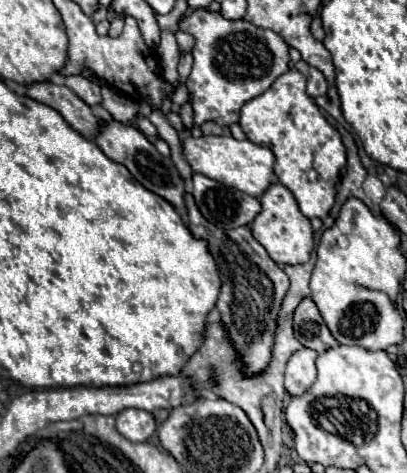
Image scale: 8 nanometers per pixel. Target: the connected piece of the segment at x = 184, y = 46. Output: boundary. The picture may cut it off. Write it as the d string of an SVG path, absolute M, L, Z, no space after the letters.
M177 31L177 33L175 33L175 39L177 39L177 45L179 45L179 51L181 51L181 53L187 53L187 51L191 51L191 49L193 49L195 39L193 39L189 33Z

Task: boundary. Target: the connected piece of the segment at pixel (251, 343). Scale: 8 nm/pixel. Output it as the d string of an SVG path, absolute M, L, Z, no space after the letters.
M187 191L187 219L189 229L197 239L209 241L209 251L217 261L221 273L221 293L217 301L217 309L221 319L229 331L229 339L235 343L243 363L249 373L261 373L269 359L273 347L273 333L277 327L277 313L281 301L289 289L289 279L281 267L267 255L267 251L255 241L249 227L237 229L219 229L211 225L197 209L191 191Z

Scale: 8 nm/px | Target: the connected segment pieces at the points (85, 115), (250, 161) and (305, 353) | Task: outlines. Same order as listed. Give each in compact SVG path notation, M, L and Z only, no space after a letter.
M41 81L41 83L31 83L25 87L25 95L29 99L35 99L39 103L45 103L59 111L65 121L75 127L79 133L83 133L87 139L93 139L99 131L99 119L93 115L91 107L83 103L71 89L65 85L57 85L51 81Z
M203 135L203 137L185 137L181 143L183 149L183 157L189 163L189 167L195 173L201 173L213 181L219 181L221 185L227 187L235 187L247 195L259 197L273 181L273 163L275 157L271 153L271 149L255 145L251 141L237 141L235 137L215 137L215 135Z
M307 347L291 355L285 369L285 389L289 391L289 395L301 395L313 385L317 377L315 359L317 359L317 353Z

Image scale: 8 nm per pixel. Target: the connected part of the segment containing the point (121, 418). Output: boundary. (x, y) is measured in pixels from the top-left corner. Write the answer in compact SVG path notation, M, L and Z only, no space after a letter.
M125 409L125 411L121 411L117 415L115 427L125 439L129 439L133 443L147 441L157 429L153 415L143 411L143 409Z

